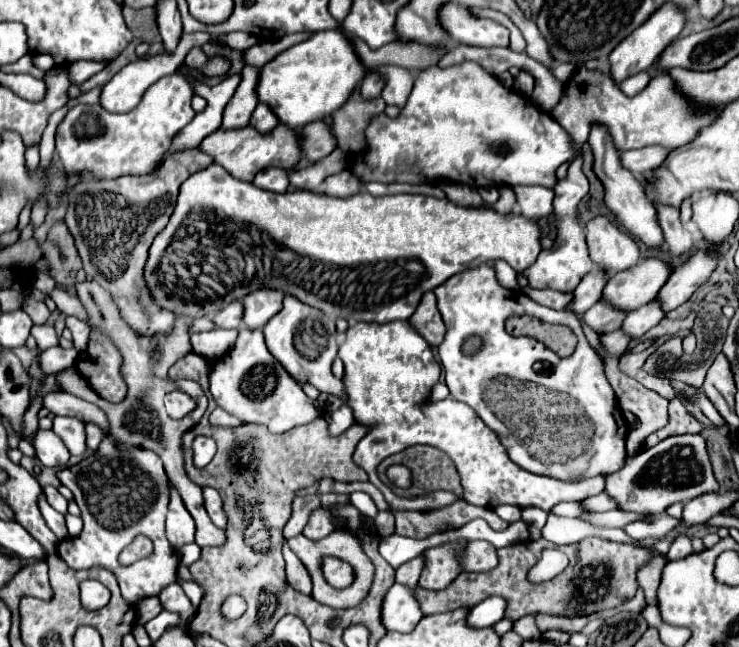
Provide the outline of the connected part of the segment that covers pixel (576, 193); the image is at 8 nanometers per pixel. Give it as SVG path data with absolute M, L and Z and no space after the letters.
M577 150L575 158L569 166L567 178L563 178L555 184L553 214L557 216L557 220L555 220L557 238L555 238L551 250L545 250L543 254L539 254L535 264L523 272L533 288L539 288L539 290L551 288L557 292L573 292L577 288L577 284L583 280L583 276L593 270L593 262L587 254L587 244L585 244L585 228L577 220L577 204L589 190L589 182L581 170L581 164L583 164L583 156L581 156L581 150Z

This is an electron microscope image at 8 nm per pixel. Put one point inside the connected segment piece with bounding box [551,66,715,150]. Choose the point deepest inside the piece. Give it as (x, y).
(659, 115)

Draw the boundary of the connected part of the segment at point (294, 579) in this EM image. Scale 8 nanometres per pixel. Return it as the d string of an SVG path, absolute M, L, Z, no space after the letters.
M283 542L283 558L285 558L285 574L287 574L287 584L295 588L301 594L311 594L313 592L313 580L309 576L309 570L305 564L297 558L297 554L289 548L287 542Z

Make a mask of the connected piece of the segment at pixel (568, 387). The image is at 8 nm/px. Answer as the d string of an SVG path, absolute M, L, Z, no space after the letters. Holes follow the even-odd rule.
M481 264L477 268L469 268L451 276L447 282L435 288L435 296L439 312L447 326L445 340L439 346L439 358L451 396L459 402L465 402L479 414L479 418L499 436L501 444L515 464L533 474L549 476L555 480L577 480L577 476L609 476L611 472L623 468L627 460L625 436L629 432L629 426L621 414L611 384L607 382L603 360L589 346L579 318L575 318L571 312L557 312L541 306L521 290L503 288L495 278L493 264ZM509 316L531 316L541 322L569 326L577 336L575 352L561 358L543 342L531 336L511 336L505 330L505 322L509 320ZM473 336L481 338L481 348L473 354L463 354L463 342Z

